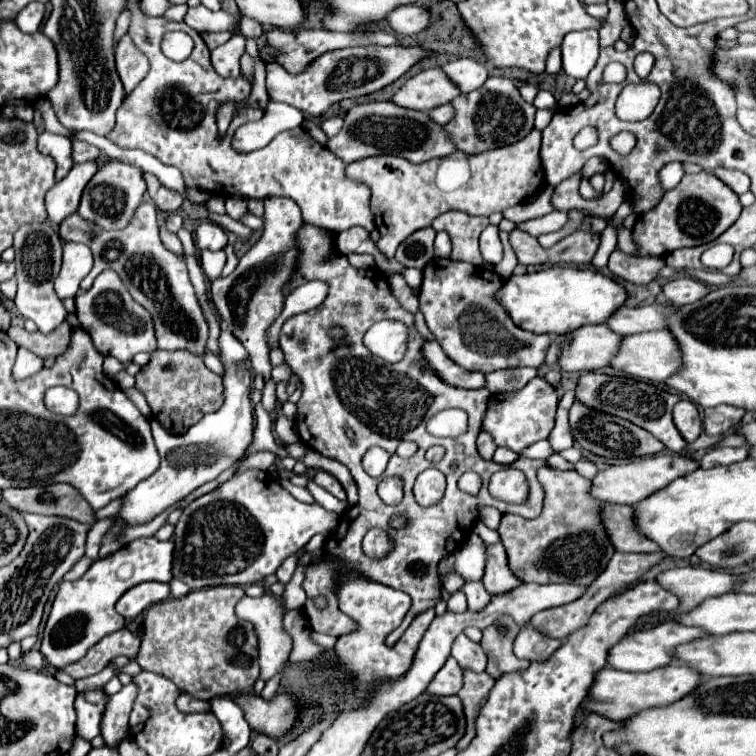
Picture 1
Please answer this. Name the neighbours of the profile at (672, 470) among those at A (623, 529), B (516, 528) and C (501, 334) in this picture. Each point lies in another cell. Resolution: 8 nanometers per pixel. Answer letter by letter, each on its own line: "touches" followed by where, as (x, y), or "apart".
A: touches (620, 503)
B: touches (594, 496)
C: apart

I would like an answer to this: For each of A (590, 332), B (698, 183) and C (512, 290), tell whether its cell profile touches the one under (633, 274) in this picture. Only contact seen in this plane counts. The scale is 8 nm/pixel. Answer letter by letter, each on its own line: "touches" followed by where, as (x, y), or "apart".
A: apart
B: touches (649, 256)
C: touches (616, 277)

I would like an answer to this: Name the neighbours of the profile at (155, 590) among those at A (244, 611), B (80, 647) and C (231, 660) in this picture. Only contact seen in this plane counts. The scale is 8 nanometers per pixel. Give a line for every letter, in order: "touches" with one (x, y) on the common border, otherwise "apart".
A: apart
B: touches (129, 589)
C: touches (156, 603)

